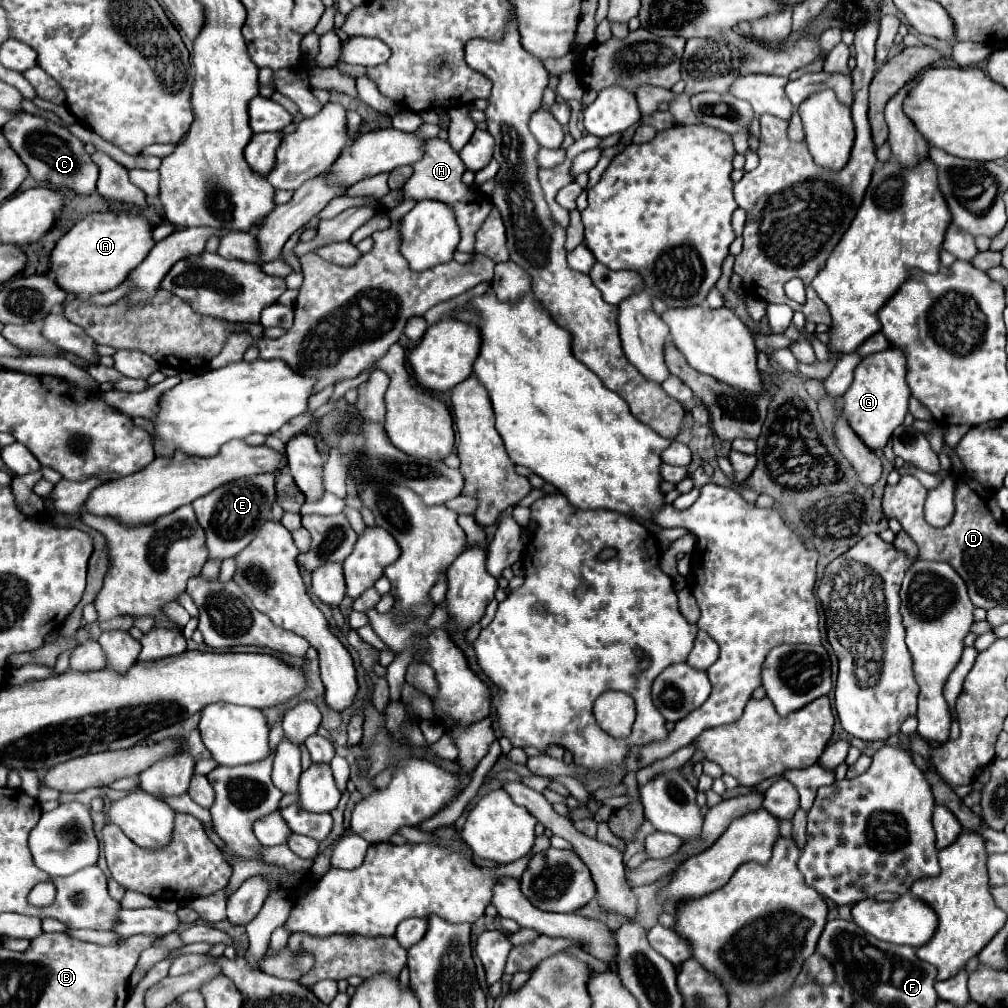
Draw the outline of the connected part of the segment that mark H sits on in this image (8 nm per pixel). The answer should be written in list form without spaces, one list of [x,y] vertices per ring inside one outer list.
[[[438,137],[428,139],[428,147],[424,147],[424,155],[420,161],[416,161],[412,165],[414,173],[412,177],[406,181],[406,185],[400,189],[404,191],[404,199],[414,199],[414,201],[424,201],[424,199],[432,199],[432,201],[440,201],[440,203],[448,203],[456,215],[456,223],[460,227],[460,243],[458,243],[458,251],[464,253],[474,253],[474,233],[478,231],[480,223],[488,217],[488,213],[492,211],[492,201],[488,195],[484,195],[480,189],[470,187],[462,181],[462,173],[466,171],[460,155],[450,147],[448,141],[442,141]]]

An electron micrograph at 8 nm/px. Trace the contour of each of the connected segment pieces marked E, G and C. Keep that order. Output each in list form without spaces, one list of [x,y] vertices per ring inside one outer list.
[[[260,473],[244,479],[234,479],[232,483],[224,483],[208,495],[192,501],[198,523],[206,533],[210,559],[234,557],[254,539],[256,531],[264,525],[264,521],[270,519],[272,503],[276,501],[274,479],[274,473]]]
[[[888,347],[888,351],[880,351],[876,355],[864,357],[854,369],[854,381],[850,389],[844,393],[844,417],[856,435],[870,447],[882,449],[890,439],[892,431],[902,425],[908,413],[910,387],[906,383],[906,361],[904,353],[898,347]]]
[[[20,113],[20,115],[14,115],[2,127],[2,133],[6,135],[10,147],[18,153],[18,157],[24,161],[24,165],[28,167],[30,175],[36,181],[48,183],[54,189],[68,189],[80,195],[90,195],[96,191],[100,169],[86,153],[84,143],[78,137],[74,137],[66,127],[38,115]]]

